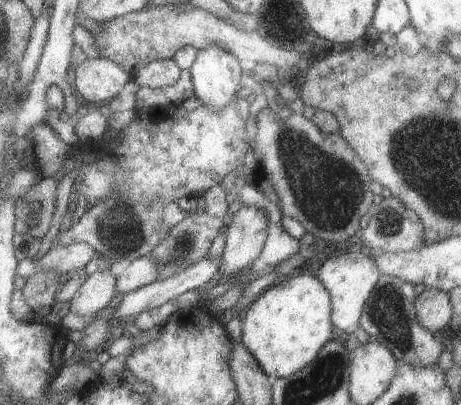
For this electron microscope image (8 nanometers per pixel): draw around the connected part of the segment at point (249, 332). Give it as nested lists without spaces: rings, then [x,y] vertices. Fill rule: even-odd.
[[[296,274],[268,288],[248,310],[242,324],[242,342],[258,358],[268,376],[290,378],[314,364],[334,326],[330,326],[332,304],[318,276]]]

